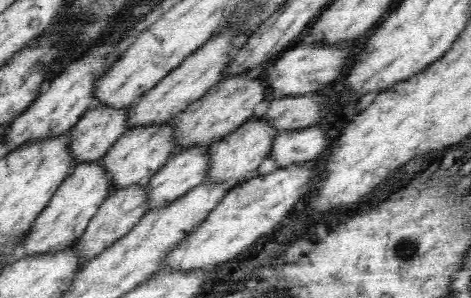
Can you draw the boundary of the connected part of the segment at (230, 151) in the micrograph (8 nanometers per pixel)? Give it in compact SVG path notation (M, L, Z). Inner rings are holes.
M266 117L244 121L236 131L228 133L218 144L210 146L209 168L207 169L207 181L213 183L227 183L227 185L239 184L250 179L257 173L262 160L272 151L274 136L278 133Z

